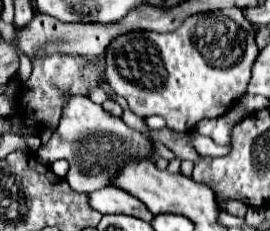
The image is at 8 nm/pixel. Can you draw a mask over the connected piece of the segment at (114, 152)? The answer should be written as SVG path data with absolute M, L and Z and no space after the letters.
M74 94L64 104L60 124L56 126L50 140L36 150L36 158L42 164L52 164L58 158L68 160L70 170L66 174L66 182L70 184L72 190L86 194L106 186L110 178L114 178L114 172L118 172L120 166L124 166L132 158L142 158L142 156L154 156L152 142L148 136L130 130L122 122L122 118L108 114L102 106L94 104L90 98L74 96Z

